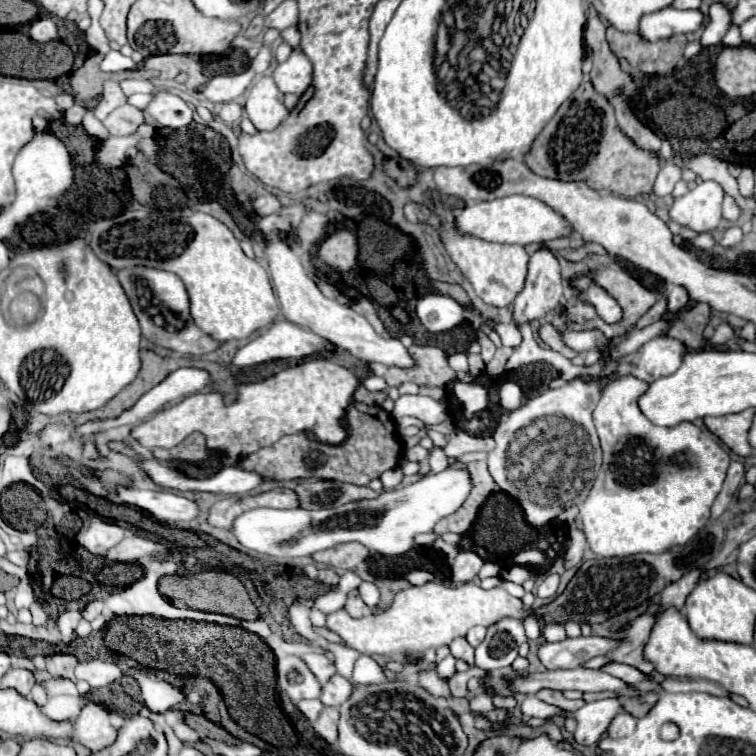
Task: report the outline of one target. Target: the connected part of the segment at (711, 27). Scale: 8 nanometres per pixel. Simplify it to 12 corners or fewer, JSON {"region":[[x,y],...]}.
{"region":[[712,2],[702,46],[720,44],[732,26],[732,8]]}

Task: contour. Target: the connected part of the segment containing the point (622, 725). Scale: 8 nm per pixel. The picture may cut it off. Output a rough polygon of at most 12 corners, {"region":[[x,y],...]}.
{"region":[[620,712],[608,726],[610,738],[634,732],[636,718]]}

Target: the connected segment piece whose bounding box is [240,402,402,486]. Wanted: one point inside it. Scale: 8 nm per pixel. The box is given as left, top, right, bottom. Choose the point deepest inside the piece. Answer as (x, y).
(370, 448)

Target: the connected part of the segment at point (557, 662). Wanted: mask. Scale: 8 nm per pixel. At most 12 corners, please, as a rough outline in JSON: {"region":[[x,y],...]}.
{"region":[[578,636],[548,642],[538,658],[548,670],[578,668],[608,654],[618,640]]}

